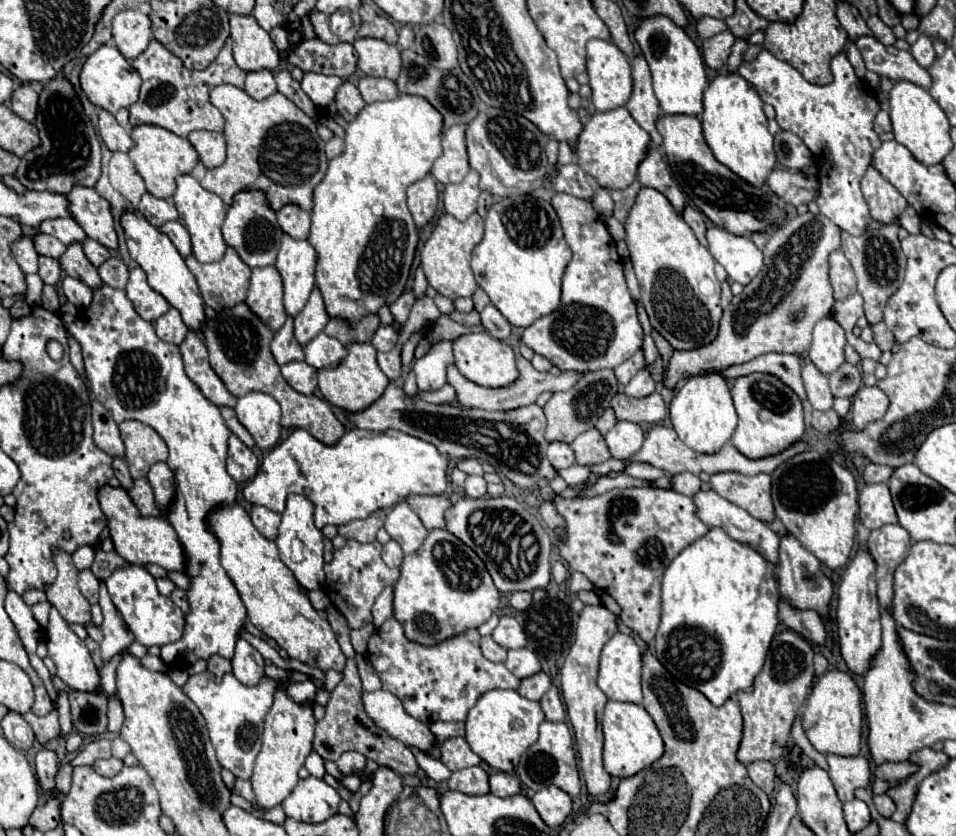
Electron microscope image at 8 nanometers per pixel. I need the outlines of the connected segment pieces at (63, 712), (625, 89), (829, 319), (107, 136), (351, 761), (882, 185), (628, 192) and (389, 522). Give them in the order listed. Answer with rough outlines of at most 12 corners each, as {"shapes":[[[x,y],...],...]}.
{"shapes":[[[61,692],[59,704],[59,724],[63,736],[71,728],[71,712],[67,694]],[[587,42],[591,100],[619,108],[633,90],[629,58],[613,42]],[[827,314],[813,328],[809,358],[823,374],[845,362],[843,326]],[[107,110],[99,112],[99,134],[109,150],[129,152],[127,128]],[[345,752],[337,766],[343,774],[357,774],[365,768],[359,752]],[[873,166],[861,190],[877,222],[891,224],[907,206]],[[637,180],[623,190],[611,190],[615,218],[627,220],[641,184]],[[397,502],[385,518],[387,534],[413,554],[427,530],[419,516]]]}

